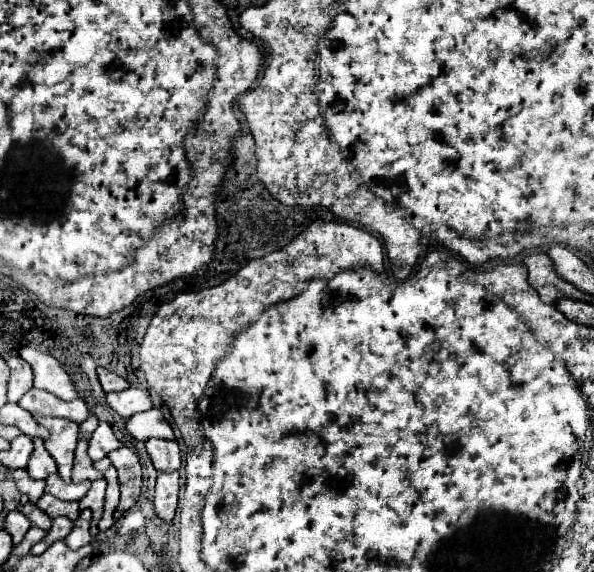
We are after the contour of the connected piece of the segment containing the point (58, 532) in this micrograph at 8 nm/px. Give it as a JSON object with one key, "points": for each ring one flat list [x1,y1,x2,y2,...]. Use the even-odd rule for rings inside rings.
{"points":[[57,517,57,519,53,519,53,525,51,525,51,529,47,531,47,537,45,537,43,541,39,541,37,545,33,545,31,553,33,553,33,555,41,555,49,545,53,545,55,541,65,539,65,537,71,533,71,529,73,529,73,521,71,521,71,519,67,519,67,517]]}

